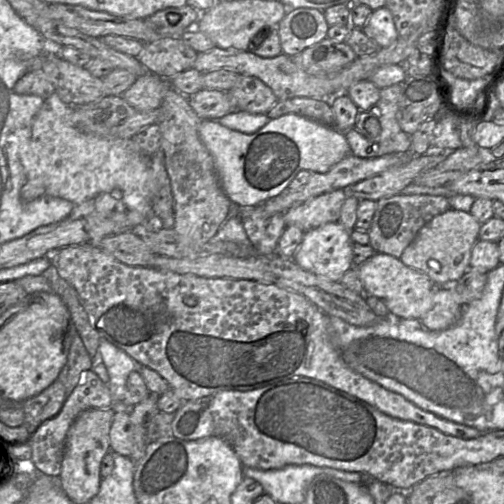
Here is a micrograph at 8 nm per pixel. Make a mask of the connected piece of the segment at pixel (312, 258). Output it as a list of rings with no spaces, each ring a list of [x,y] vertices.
[[[330,222],[304,233],[293,261],[304,270],[339,282],[352,266],[350,231]]]

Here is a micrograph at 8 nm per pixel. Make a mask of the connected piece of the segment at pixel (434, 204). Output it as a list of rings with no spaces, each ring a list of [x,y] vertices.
[[[400,193],[381,198],[377,201],[375,214],[368,230],[369,244],[377,253],[400,258],[404,249],[427,222],[450,209],[452,208],[448,198],[442,195],[404,195]]]

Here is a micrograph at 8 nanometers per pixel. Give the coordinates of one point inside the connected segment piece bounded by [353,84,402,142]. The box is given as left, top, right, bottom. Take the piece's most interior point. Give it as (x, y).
(379, 123)

